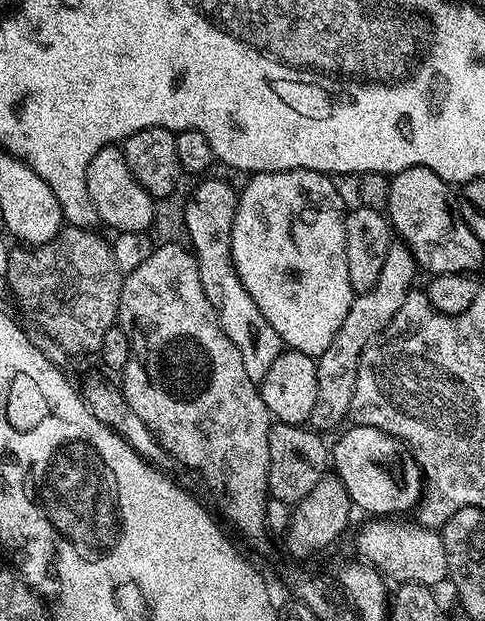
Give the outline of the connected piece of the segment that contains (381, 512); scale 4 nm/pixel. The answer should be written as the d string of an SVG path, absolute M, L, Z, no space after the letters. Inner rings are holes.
M354 424L353 426L350 426L350 429L348 429L347 432L335 442L335 444L332 444L332 472L333 475L340 478L340 482L344 482L344 490L348 490L348 498L350 499L351 505L353 505L357 511L359 508L362 512L371 512L369 515L374 518L390 518L395 514L402 514L398 512L408 511L409 508L410 511L417 509L424 491L422 468L414 461L414 457L410 455L409 448L407 448L402 441L396 439L395 436L390 436L384 430L376 430L372 426L364 426L363 424Z

